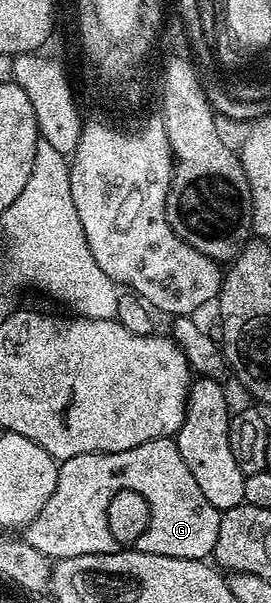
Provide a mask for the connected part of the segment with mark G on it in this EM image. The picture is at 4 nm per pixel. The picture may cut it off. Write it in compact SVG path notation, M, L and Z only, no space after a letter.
M174 438L154 439L145 441L145 445L137 445L133 449L124 451L114 451L105 453L85 453L81 457L69 457L59 463L59 476L57 477L57 489L53 489L53 497L45 501L45 509L33 517L33 521L22 528L21 538L37 553L47 556L52 561L68 559L69 557L81 557L82 555L92 555L93 553L117 553L124 549L140 551L141 553L153 553L154 555L164 555L165 557L177 557L178 559L202 559L206 560L212 554L217 545L217 529L219 528L219 516L221 512L209 501L205 501L205 493L197 485L193 473L189 473L189 465L185 465L185 460L181 458L179 447L176 445Z

